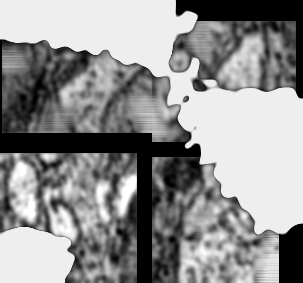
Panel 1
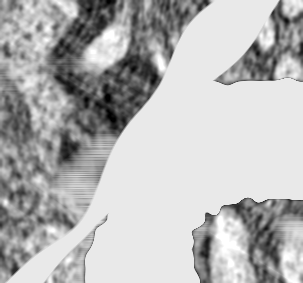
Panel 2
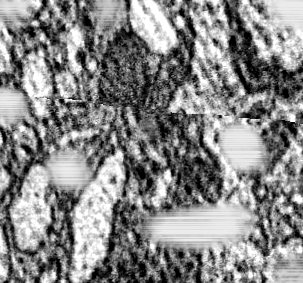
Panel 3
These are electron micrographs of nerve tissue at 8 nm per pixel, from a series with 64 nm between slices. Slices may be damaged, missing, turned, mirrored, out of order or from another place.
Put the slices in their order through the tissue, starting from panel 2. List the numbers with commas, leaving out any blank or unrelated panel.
2, 1, 3

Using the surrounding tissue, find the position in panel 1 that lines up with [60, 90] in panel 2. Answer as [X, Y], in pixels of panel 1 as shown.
[79, 84]

